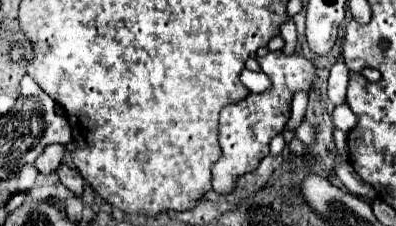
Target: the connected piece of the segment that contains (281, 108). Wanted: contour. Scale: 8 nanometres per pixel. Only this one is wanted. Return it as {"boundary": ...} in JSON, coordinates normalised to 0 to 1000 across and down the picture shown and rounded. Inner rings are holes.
{"boundary":[[[679,226],[669,252],[649,252],[664,323],[684,350],[684,394],[664,412],[634,412],[593,465],[573,465],[553,527],[553,633],[563,659],[558,704],[538,730],[538,836],[558,863],[588,845],[588,810],[604,774],[644,757],[669,686],[679,686],[679,624],[715,580],[735,509],[735,438],[755,403],[780,403],[801,350],[795,288],[760,235],[720,243],[715,226]]]}

